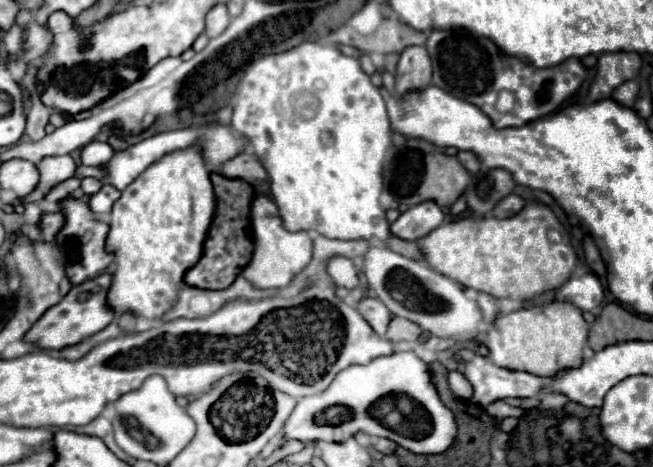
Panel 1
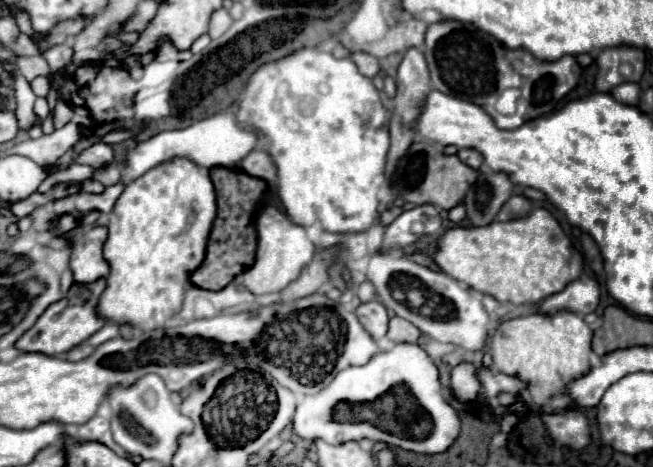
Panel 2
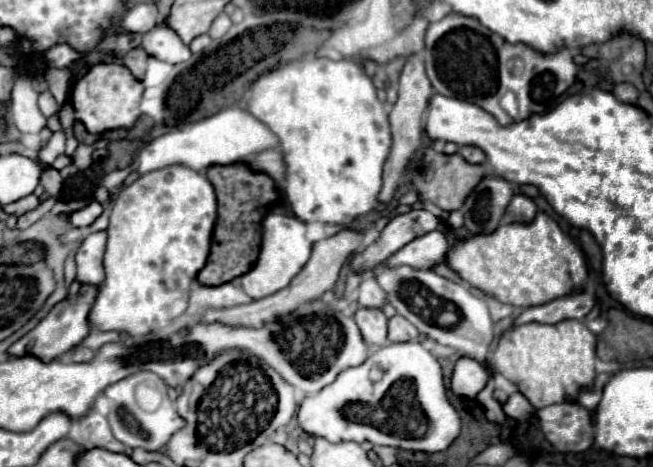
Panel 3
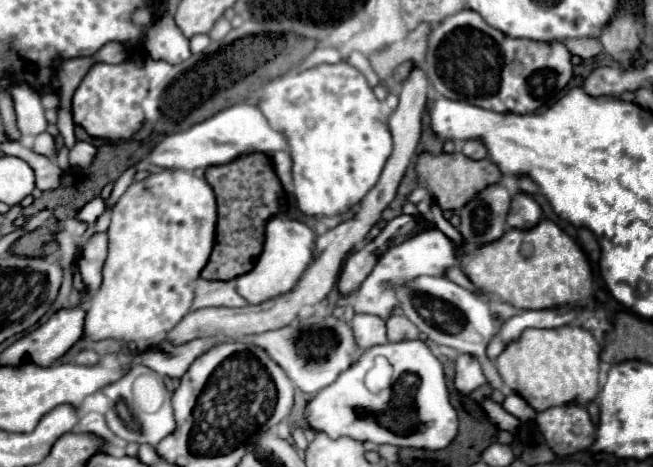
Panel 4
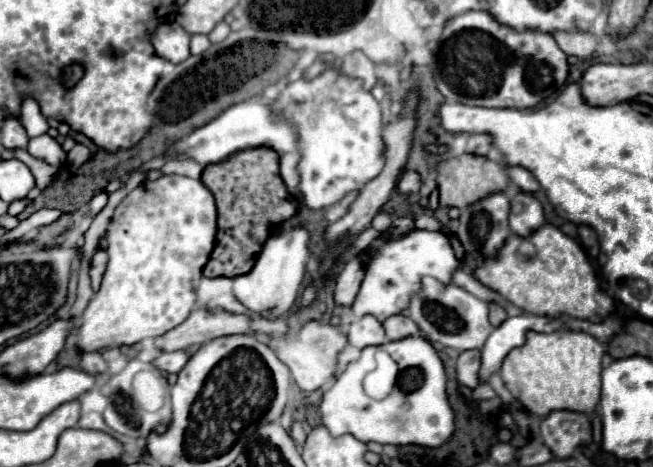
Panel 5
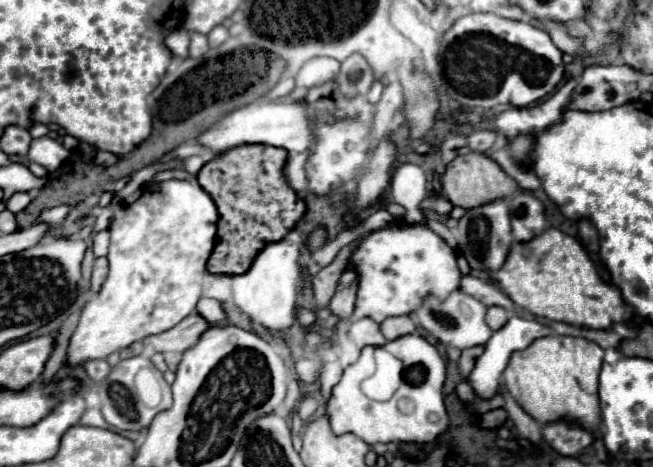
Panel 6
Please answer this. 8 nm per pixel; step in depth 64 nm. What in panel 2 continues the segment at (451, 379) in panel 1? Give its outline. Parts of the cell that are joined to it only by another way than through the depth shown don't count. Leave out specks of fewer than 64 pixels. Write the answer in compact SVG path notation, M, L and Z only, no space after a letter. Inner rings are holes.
M460 362L452 370L452 392L458 400L470 402L476 400L482 388L482 382L478 378L478 368L470 362Z

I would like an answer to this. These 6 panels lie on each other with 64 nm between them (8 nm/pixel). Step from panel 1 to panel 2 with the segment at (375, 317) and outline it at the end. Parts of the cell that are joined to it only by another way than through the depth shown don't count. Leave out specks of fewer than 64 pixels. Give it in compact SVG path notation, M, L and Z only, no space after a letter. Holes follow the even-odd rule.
M366 302L360 304L356 316L364 330L372 336L372 340L380 340L386 336L388 330L388 314L380 302Z

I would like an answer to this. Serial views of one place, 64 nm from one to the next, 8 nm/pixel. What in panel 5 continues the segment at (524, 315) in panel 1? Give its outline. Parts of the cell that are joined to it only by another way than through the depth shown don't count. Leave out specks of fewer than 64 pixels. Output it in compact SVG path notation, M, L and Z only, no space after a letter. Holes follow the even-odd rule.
M530 332L526 344L514 348L504 358L498 374L512 396L538 418L546 418L546 414L550 414L552 410L592 414L600 400L600 372L604 352L604 344L584 332Z

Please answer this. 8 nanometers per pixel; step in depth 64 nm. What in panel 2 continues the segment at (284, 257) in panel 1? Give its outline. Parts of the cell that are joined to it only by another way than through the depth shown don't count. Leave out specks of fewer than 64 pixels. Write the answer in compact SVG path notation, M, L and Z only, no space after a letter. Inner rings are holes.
M264 206L258 214L256 220L258 226L258 250L256 250L256 262L250 270L242 274L244 286L260 296L260 294L270 294L270 292L280 292L286 288L298 274L304 270L304 266L310 262L314 256L314 244L306 236L306 228L294 224L284 212L280 212L274 206Z

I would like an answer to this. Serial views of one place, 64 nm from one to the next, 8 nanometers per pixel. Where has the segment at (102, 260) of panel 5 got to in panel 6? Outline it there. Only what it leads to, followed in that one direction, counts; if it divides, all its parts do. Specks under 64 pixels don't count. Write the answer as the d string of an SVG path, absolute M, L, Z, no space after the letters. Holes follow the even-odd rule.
M96 258L94 266L92 266L92 284L90 284L90 288L94 292L98 292L102 282L106 280L106 276L108 276L108 260L106 258Z

